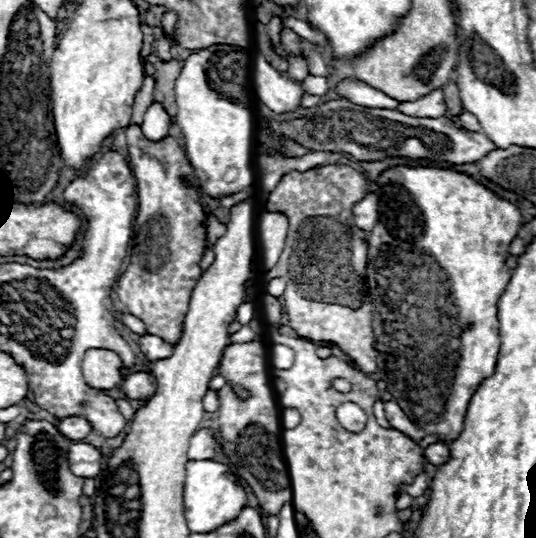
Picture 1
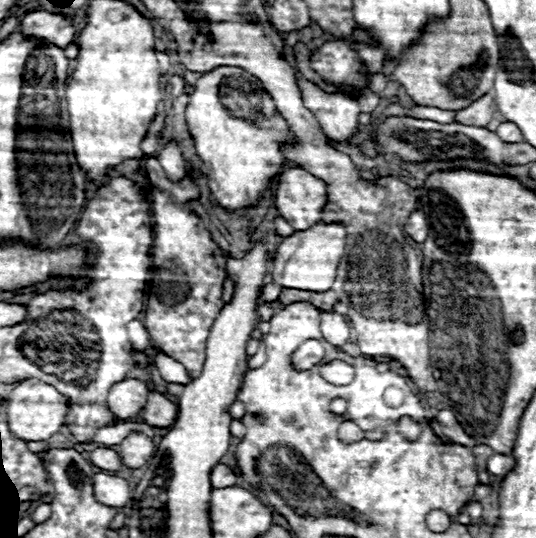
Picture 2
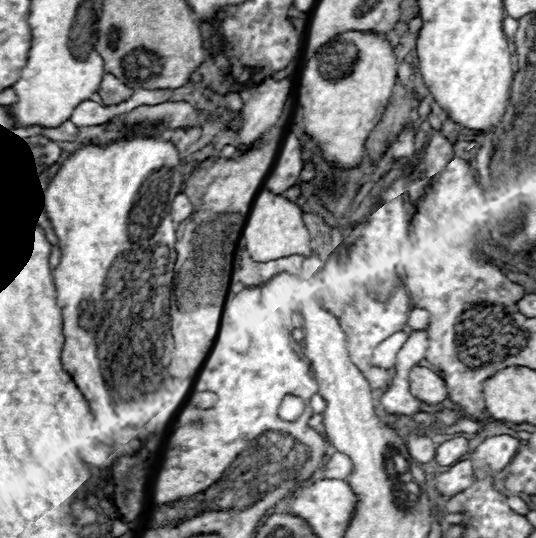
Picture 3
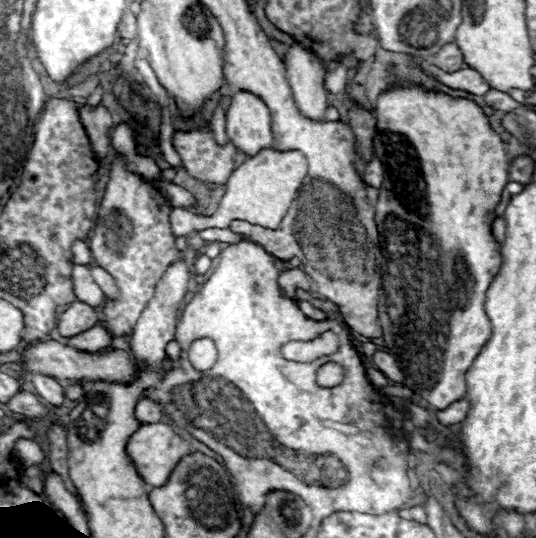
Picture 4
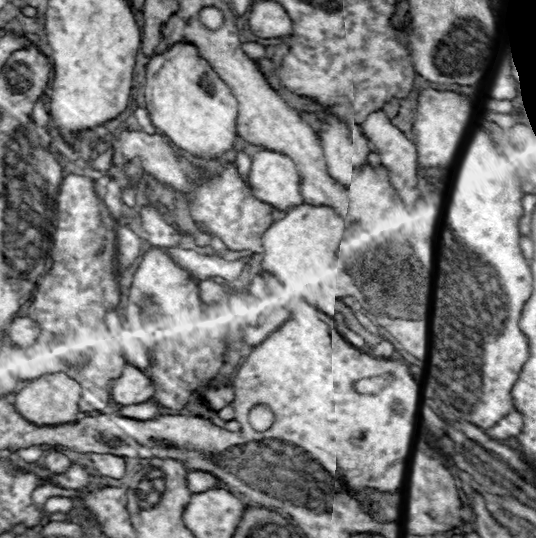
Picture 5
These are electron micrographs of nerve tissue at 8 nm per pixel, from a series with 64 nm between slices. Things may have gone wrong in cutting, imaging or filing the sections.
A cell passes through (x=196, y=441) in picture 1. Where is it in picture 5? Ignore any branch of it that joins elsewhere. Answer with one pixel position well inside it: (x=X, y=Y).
(x=199, y=481)

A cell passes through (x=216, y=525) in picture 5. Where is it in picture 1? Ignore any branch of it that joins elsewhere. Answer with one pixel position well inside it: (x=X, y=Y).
(x=212, y=497)

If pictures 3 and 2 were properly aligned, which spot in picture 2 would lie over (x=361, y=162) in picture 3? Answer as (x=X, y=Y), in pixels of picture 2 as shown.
(x=215, y=194)

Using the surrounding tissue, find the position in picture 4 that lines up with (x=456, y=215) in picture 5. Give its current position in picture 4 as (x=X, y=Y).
(x=439, y=198)

